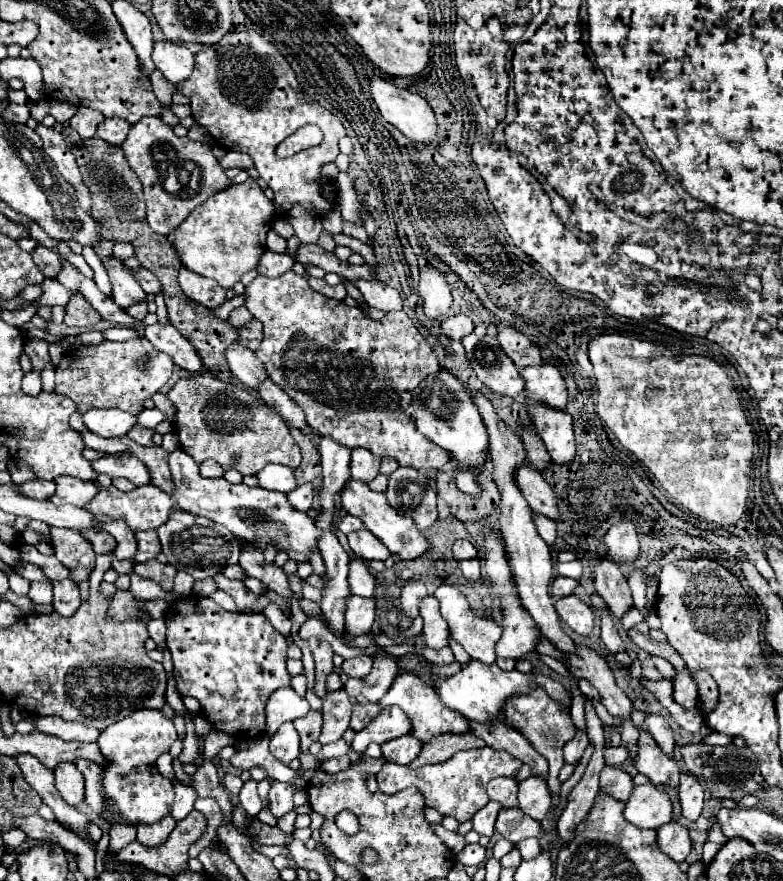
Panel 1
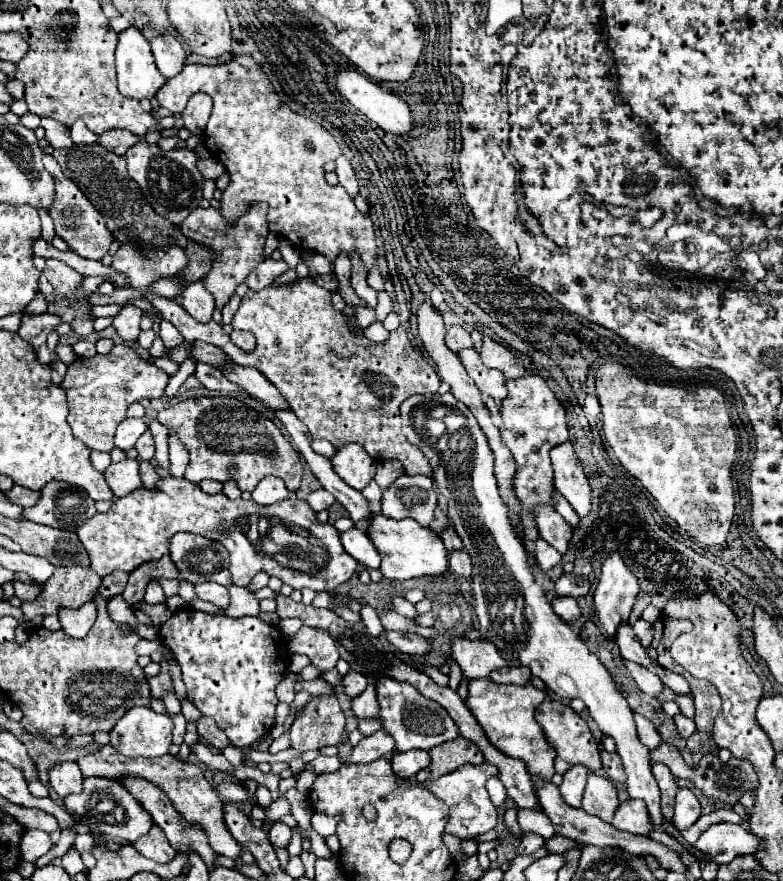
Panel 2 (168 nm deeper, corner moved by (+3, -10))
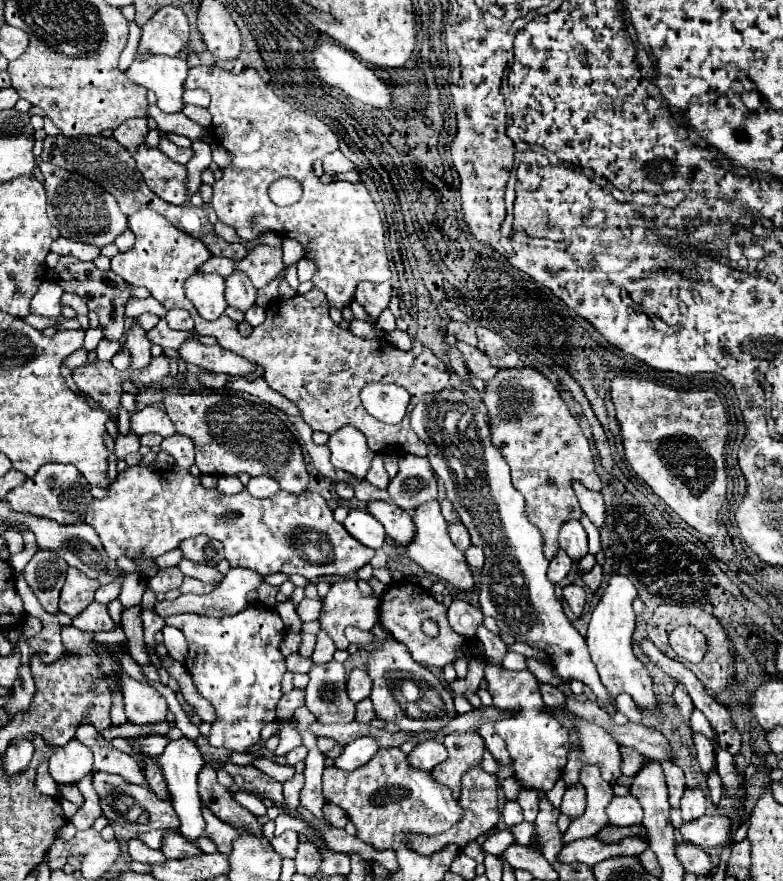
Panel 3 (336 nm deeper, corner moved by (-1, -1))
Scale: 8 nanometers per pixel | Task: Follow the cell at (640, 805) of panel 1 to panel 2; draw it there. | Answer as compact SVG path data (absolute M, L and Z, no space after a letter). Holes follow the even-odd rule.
M640 800L622 802L614 812L612 826L632 834L640 834L640 836L648 836L654 830L652 820L648 818L648 810Z

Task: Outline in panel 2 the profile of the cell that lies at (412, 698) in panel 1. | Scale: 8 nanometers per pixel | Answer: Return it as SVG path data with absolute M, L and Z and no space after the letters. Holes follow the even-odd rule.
M380 678L376 682L376 692L378 692L378 702L380 702L380 718L384 720L384 730L396 740L398 752L406 752L414 748L430 750L438 744L450 742L452 738L460 736L458 726L448 716L448 712L440 704L424 698L410 684L398 682L394 678Z

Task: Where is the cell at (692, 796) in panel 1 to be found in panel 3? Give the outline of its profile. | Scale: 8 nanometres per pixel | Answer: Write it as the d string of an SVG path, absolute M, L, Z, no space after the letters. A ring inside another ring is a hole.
M686 789L680 809L682 809L682 819L684 821L692 821L692 819L702 817L704 809L706 809L704 793L700 789Z

